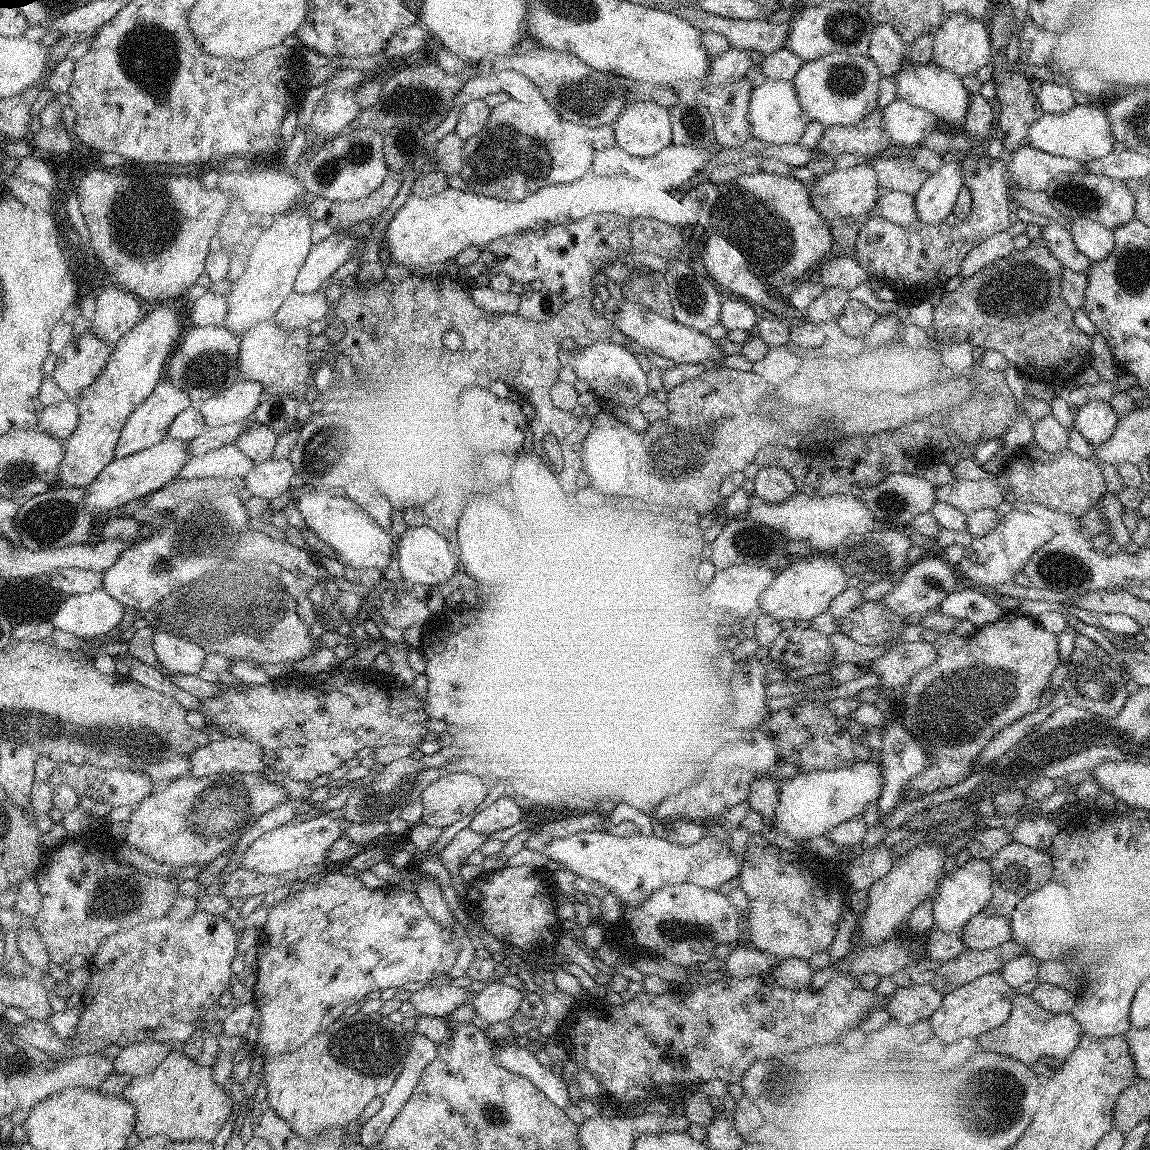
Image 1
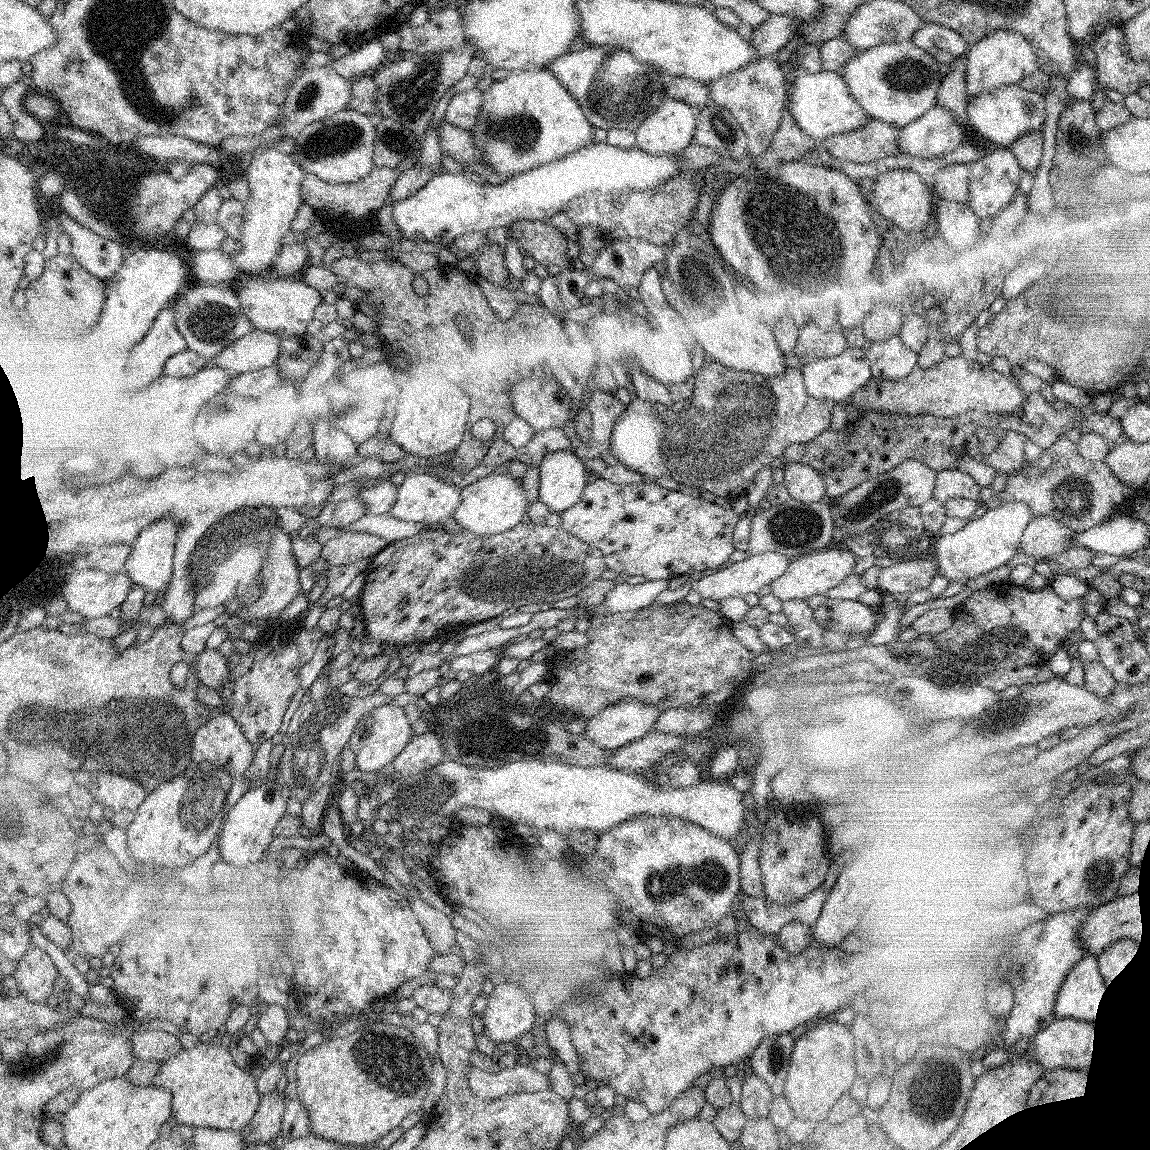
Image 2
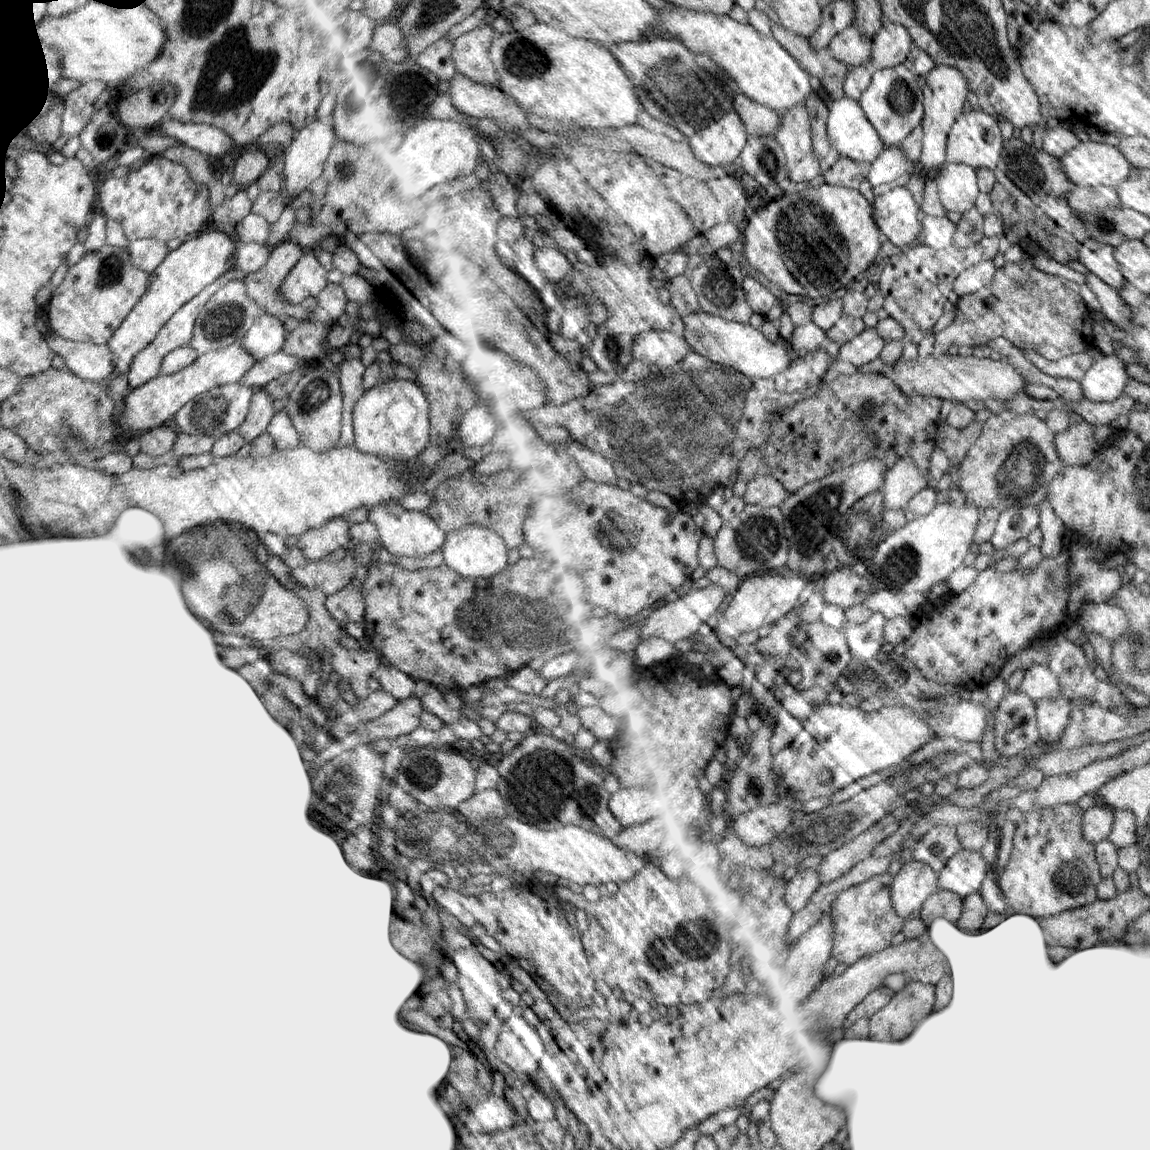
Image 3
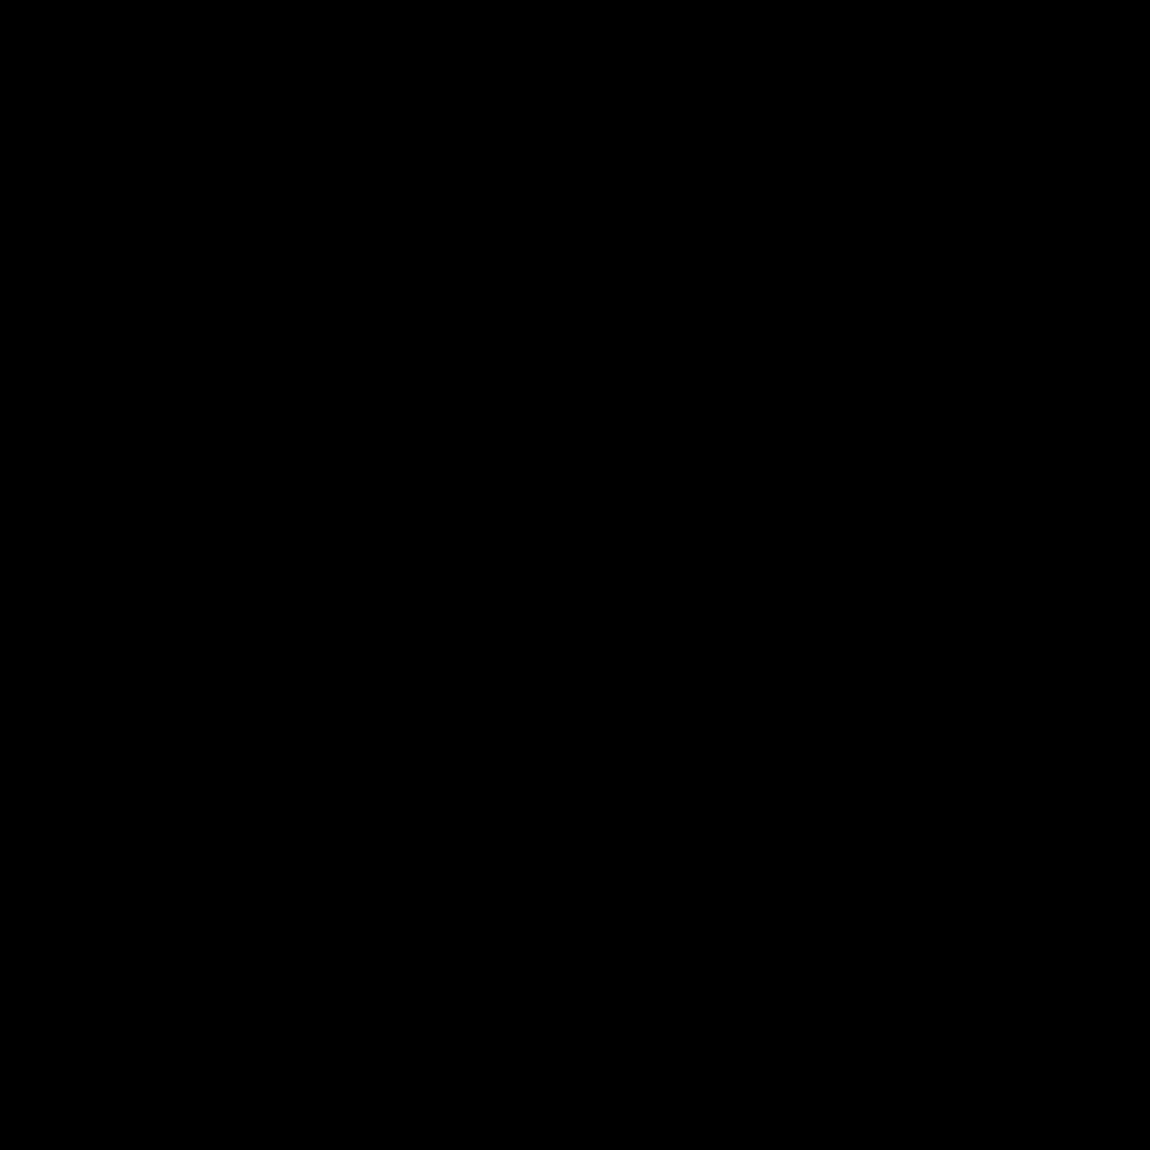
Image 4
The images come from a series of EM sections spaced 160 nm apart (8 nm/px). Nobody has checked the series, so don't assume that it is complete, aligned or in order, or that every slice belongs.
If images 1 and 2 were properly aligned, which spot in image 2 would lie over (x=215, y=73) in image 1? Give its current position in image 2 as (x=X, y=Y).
(x=183, y=53)

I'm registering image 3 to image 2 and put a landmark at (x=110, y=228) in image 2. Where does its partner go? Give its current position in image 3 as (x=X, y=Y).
(x=157, y=233)

